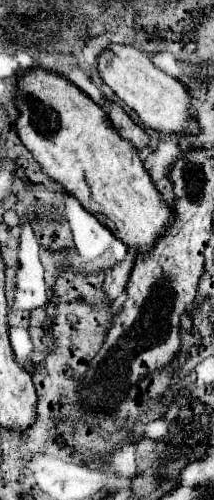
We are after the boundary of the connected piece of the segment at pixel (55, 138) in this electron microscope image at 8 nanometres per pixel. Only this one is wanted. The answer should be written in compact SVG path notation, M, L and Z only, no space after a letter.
M31 69L27 75L23 75L19 81L19 93L19 137L23 145L33 153L35 161L43 167L43 173L51 177L57 185L61 185L65 193L75 197L91 215L99 219L99 223L103 223L137 255L151 251L163 237L163 231L167 231L173 223L175 213L165 203L163 195L157 191L155 183L147 175L143 161L137 155L137 149L117 135L109 121L109 115L97 103L93 103L81 89L45 69Z

